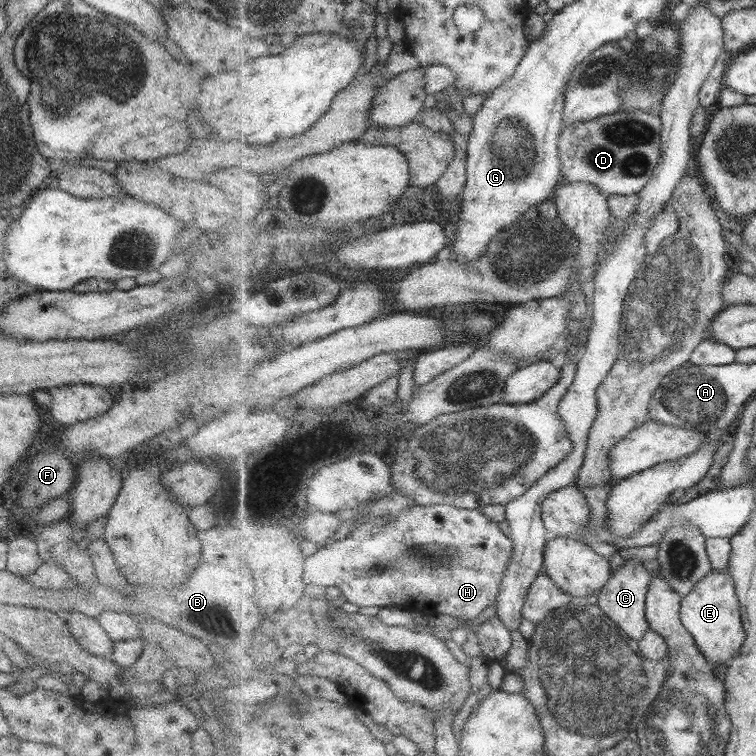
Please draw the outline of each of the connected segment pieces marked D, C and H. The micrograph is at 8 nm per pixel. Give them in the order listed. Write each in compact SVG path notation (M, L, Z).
M623 111L564 127L560 136L565 182L593 183L606 195L639 195L656 174L662 153L663 123L660 115Z
M638 559L625 560L623 567L614 572L609 582L601 589L597 604L601 610L633 640L643 640L650 629L646 615L646 602L652 576L643 568Z
M451 504L437 505L413 505L408 511L403 511L397 516L391 516L392 521L386 523L384 527L377 527L371 522L360 522L356 528L351 531L351 536L347 536L341 542L335 542L331 548L319 550L317 554L306 557L304 581L307 584L317 584L326 586L337 586L343 596L349 603L355 604L357 607L362 606L398 606L410 610L432 610L431 616L435 615L451 615L457 620L471 620L477 618L487 606L491 604L496 606L497 598L501 594L500 586L504 576L507 575L509 563L511 563L512 552L514 549L513 539L511 536L503 533L503 530L497 526L497 522L491 520L482 510L466 508L457 508Z

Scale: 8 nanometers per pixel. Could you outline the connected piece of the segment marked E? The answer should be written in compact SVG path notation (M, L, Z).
M729 568L712 570L693 588L691 594L682 598L681 618L685 628L695 637L697 646L713 666L729 664L739 654L748 634L744 627L740 596Z

